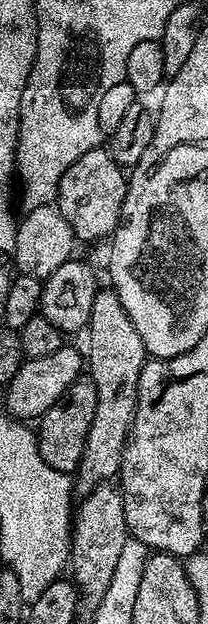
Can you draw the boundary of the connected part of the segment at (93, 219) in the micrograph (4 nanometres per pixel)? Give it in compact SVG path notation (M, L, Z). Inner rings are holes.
M106 148L84 152L84 156L80 156L80 160L73 162L68 172L60 176L56 205L64 220L68 220L79 243L94 242L97 238L106 240L113 235L122 219L127 181L123 167L118 165Z

